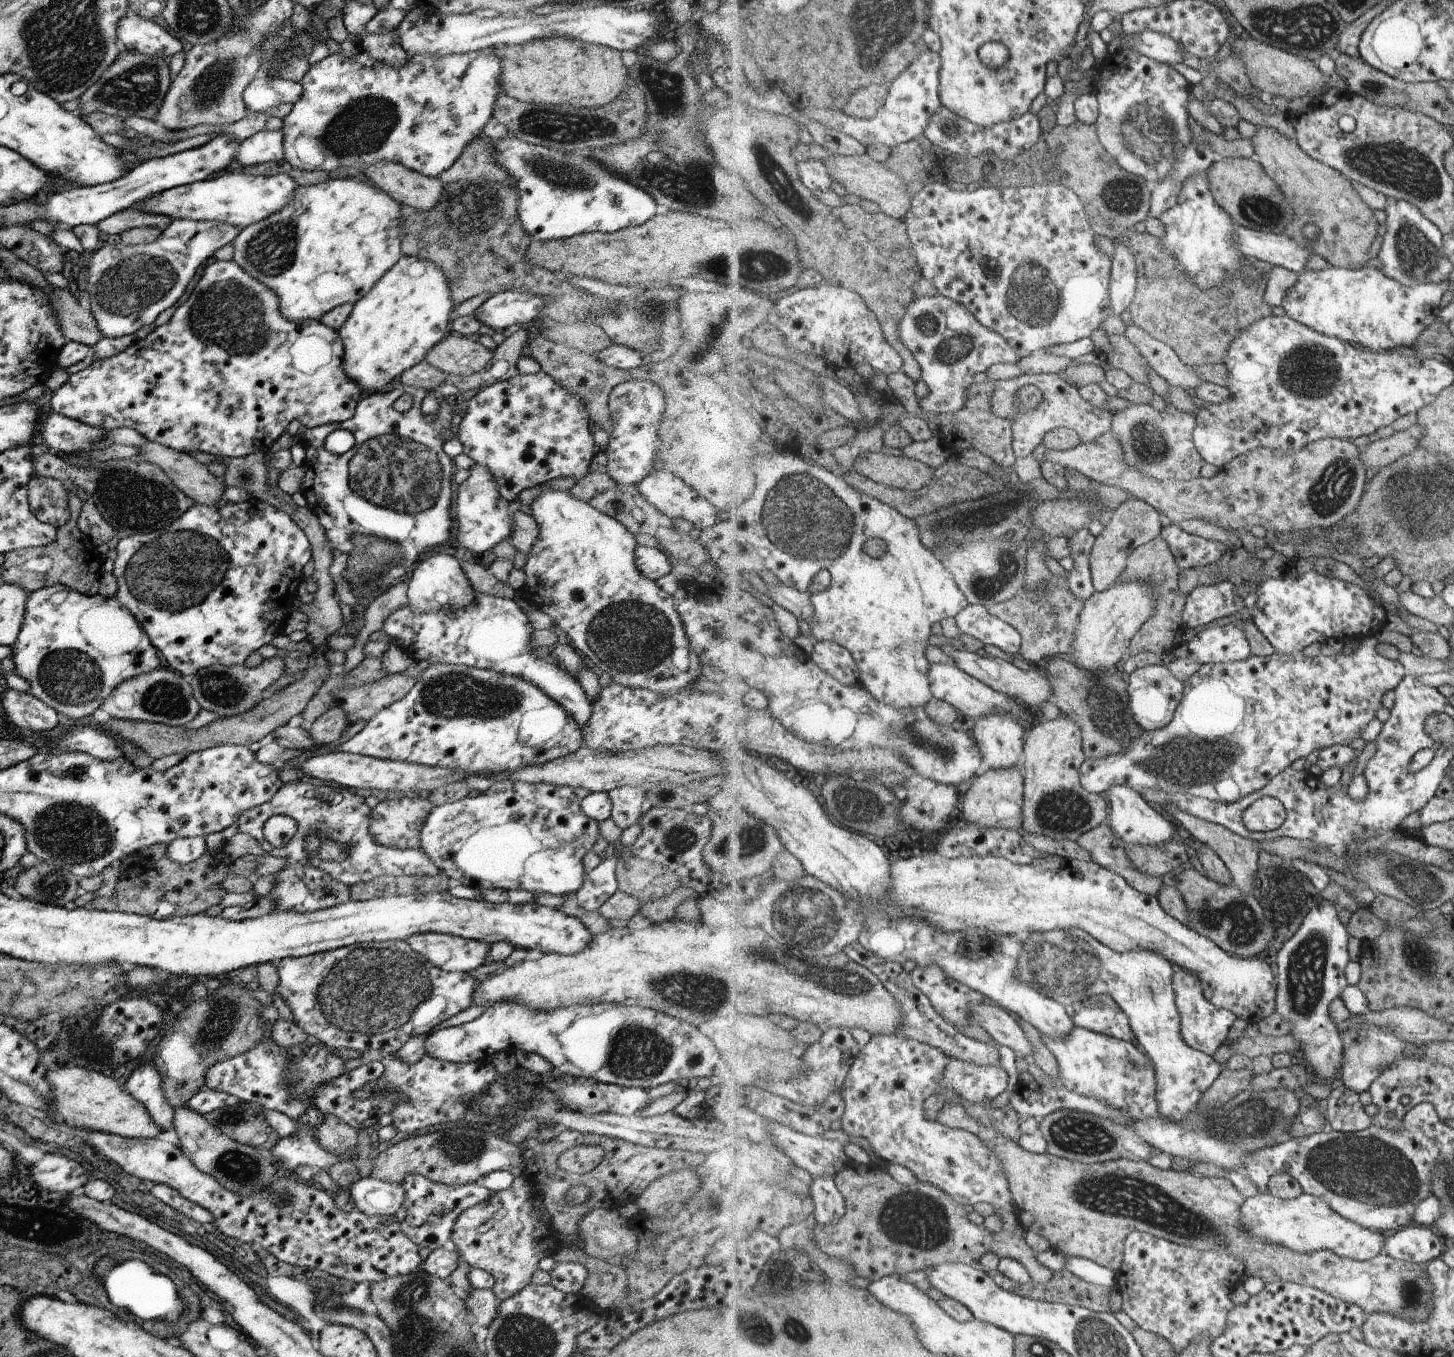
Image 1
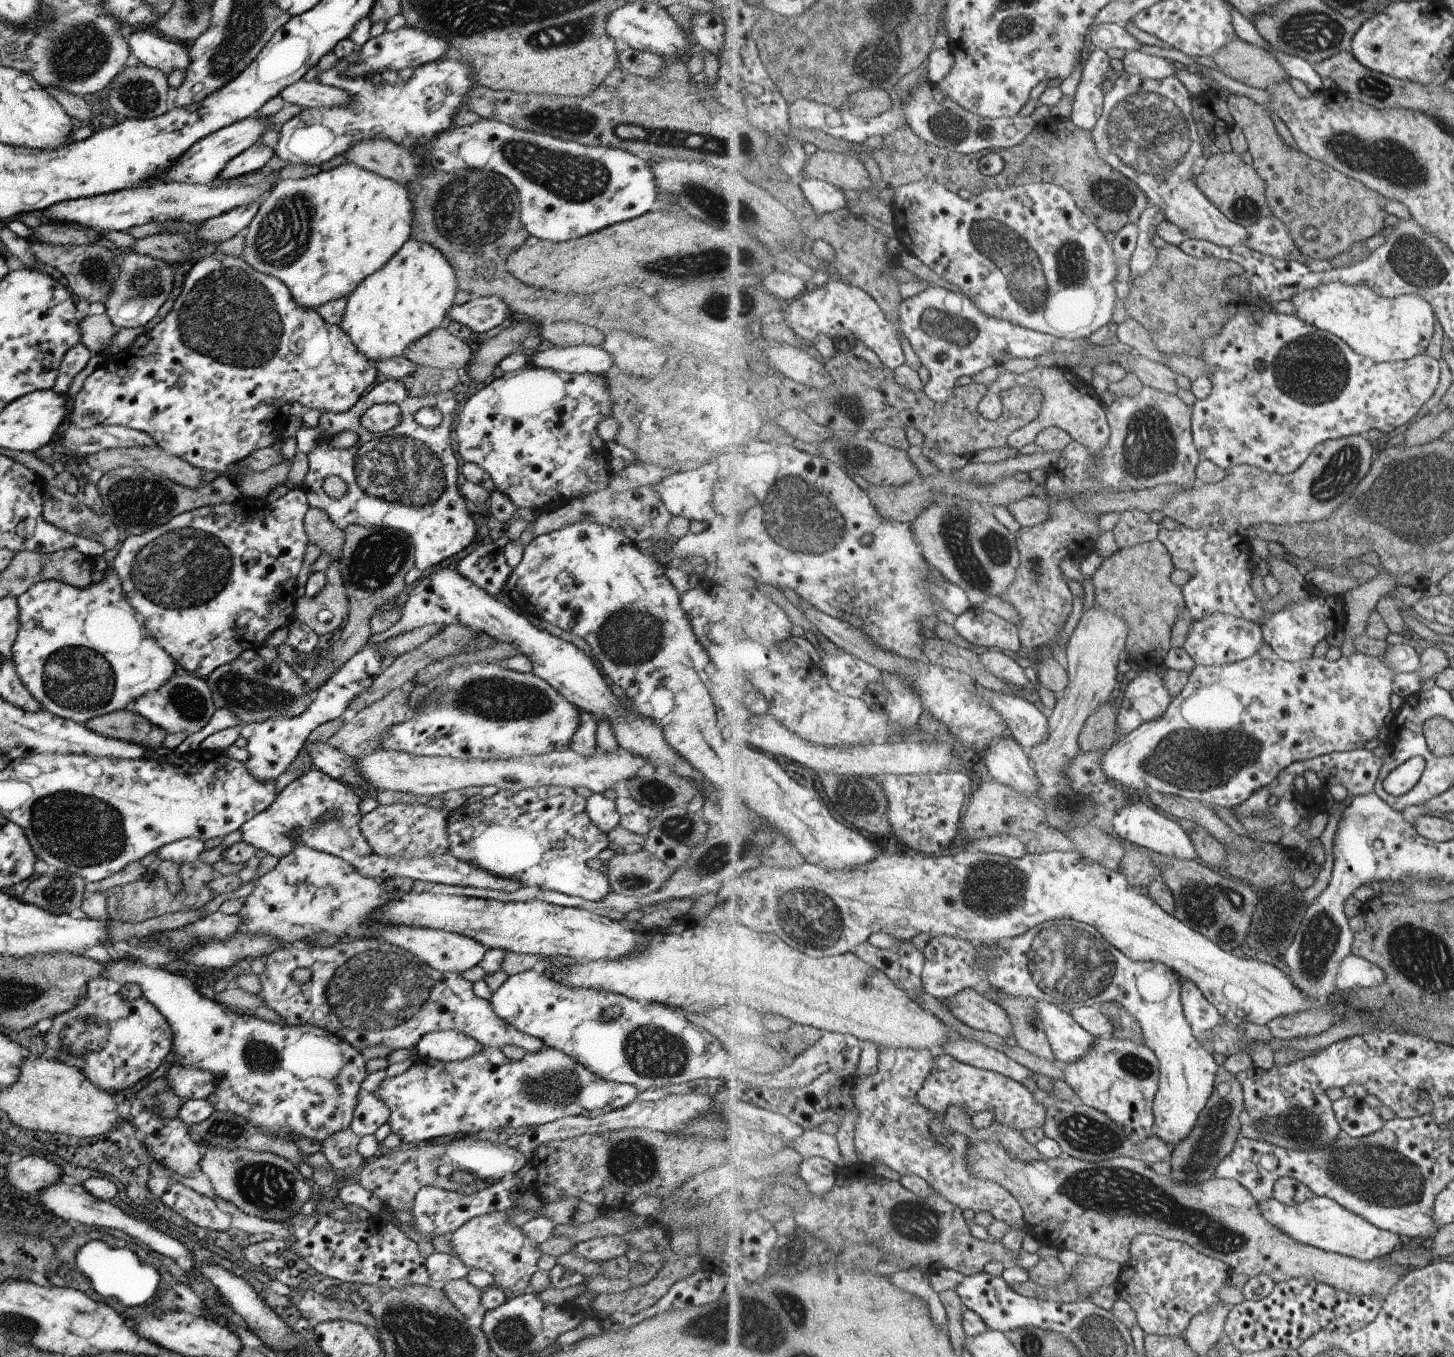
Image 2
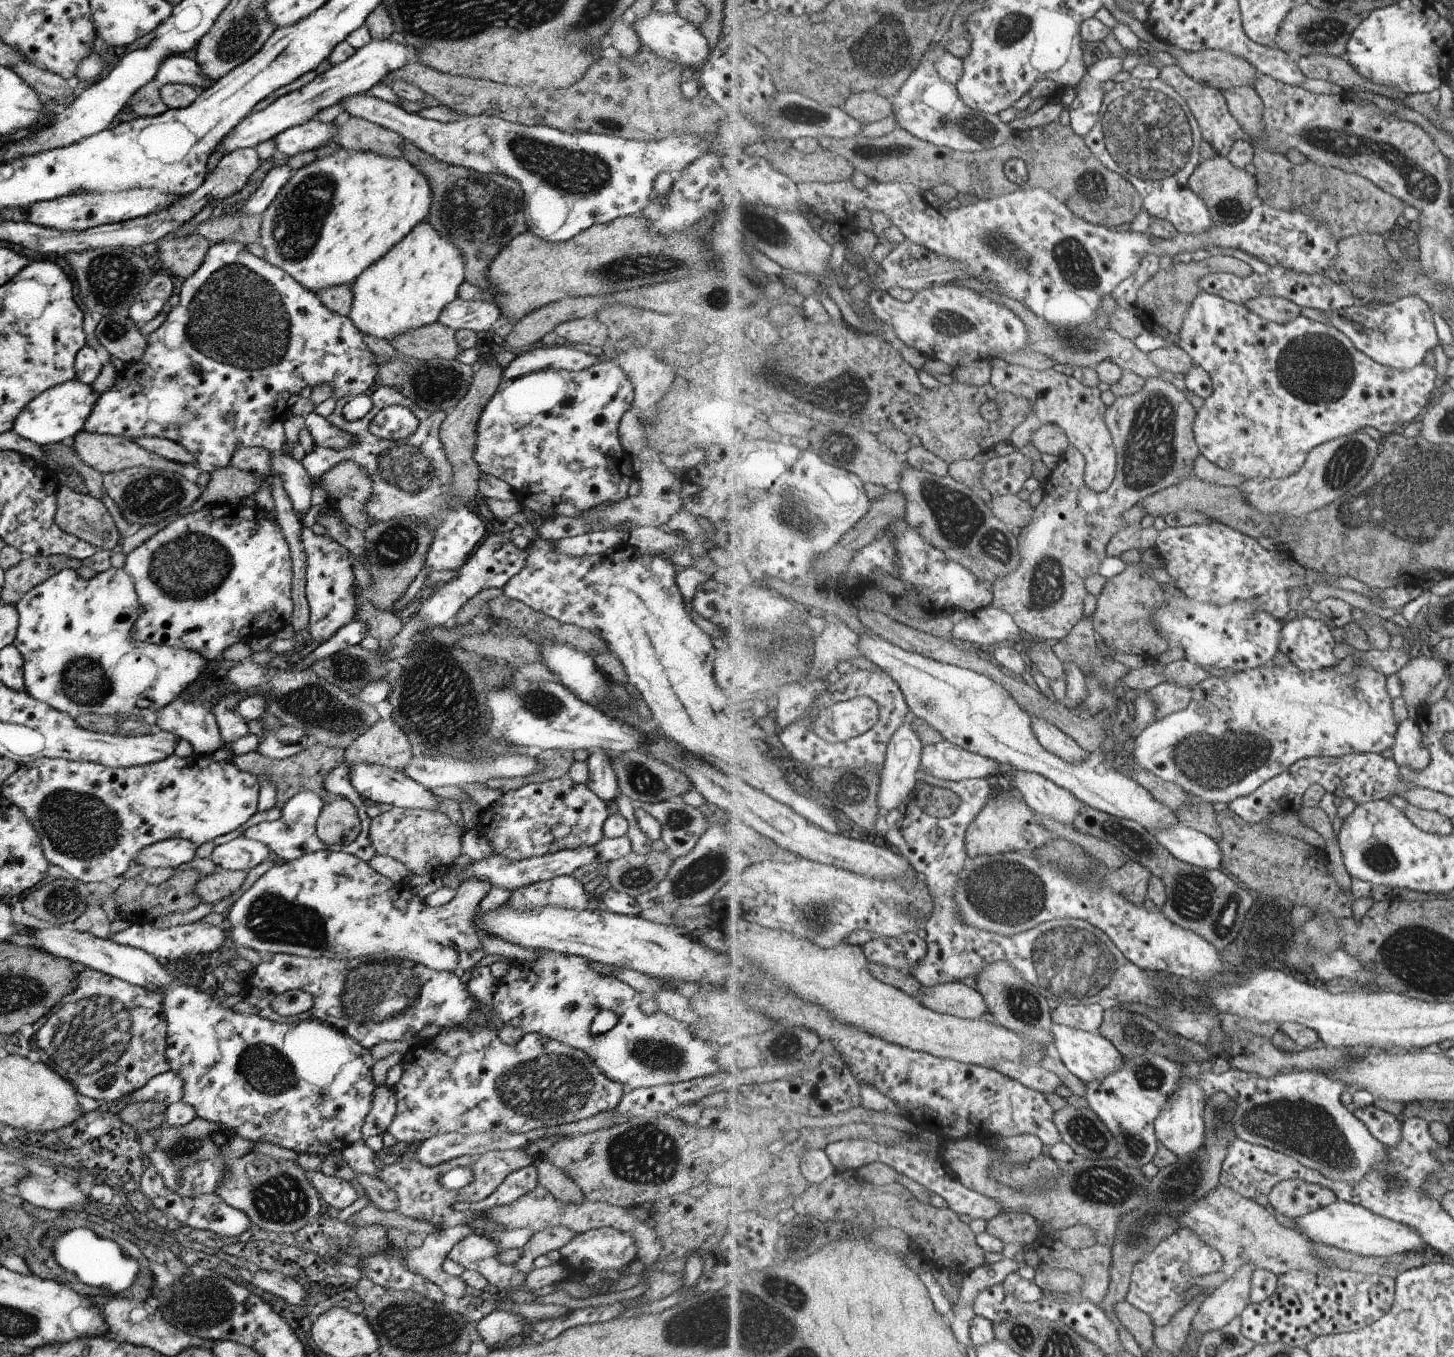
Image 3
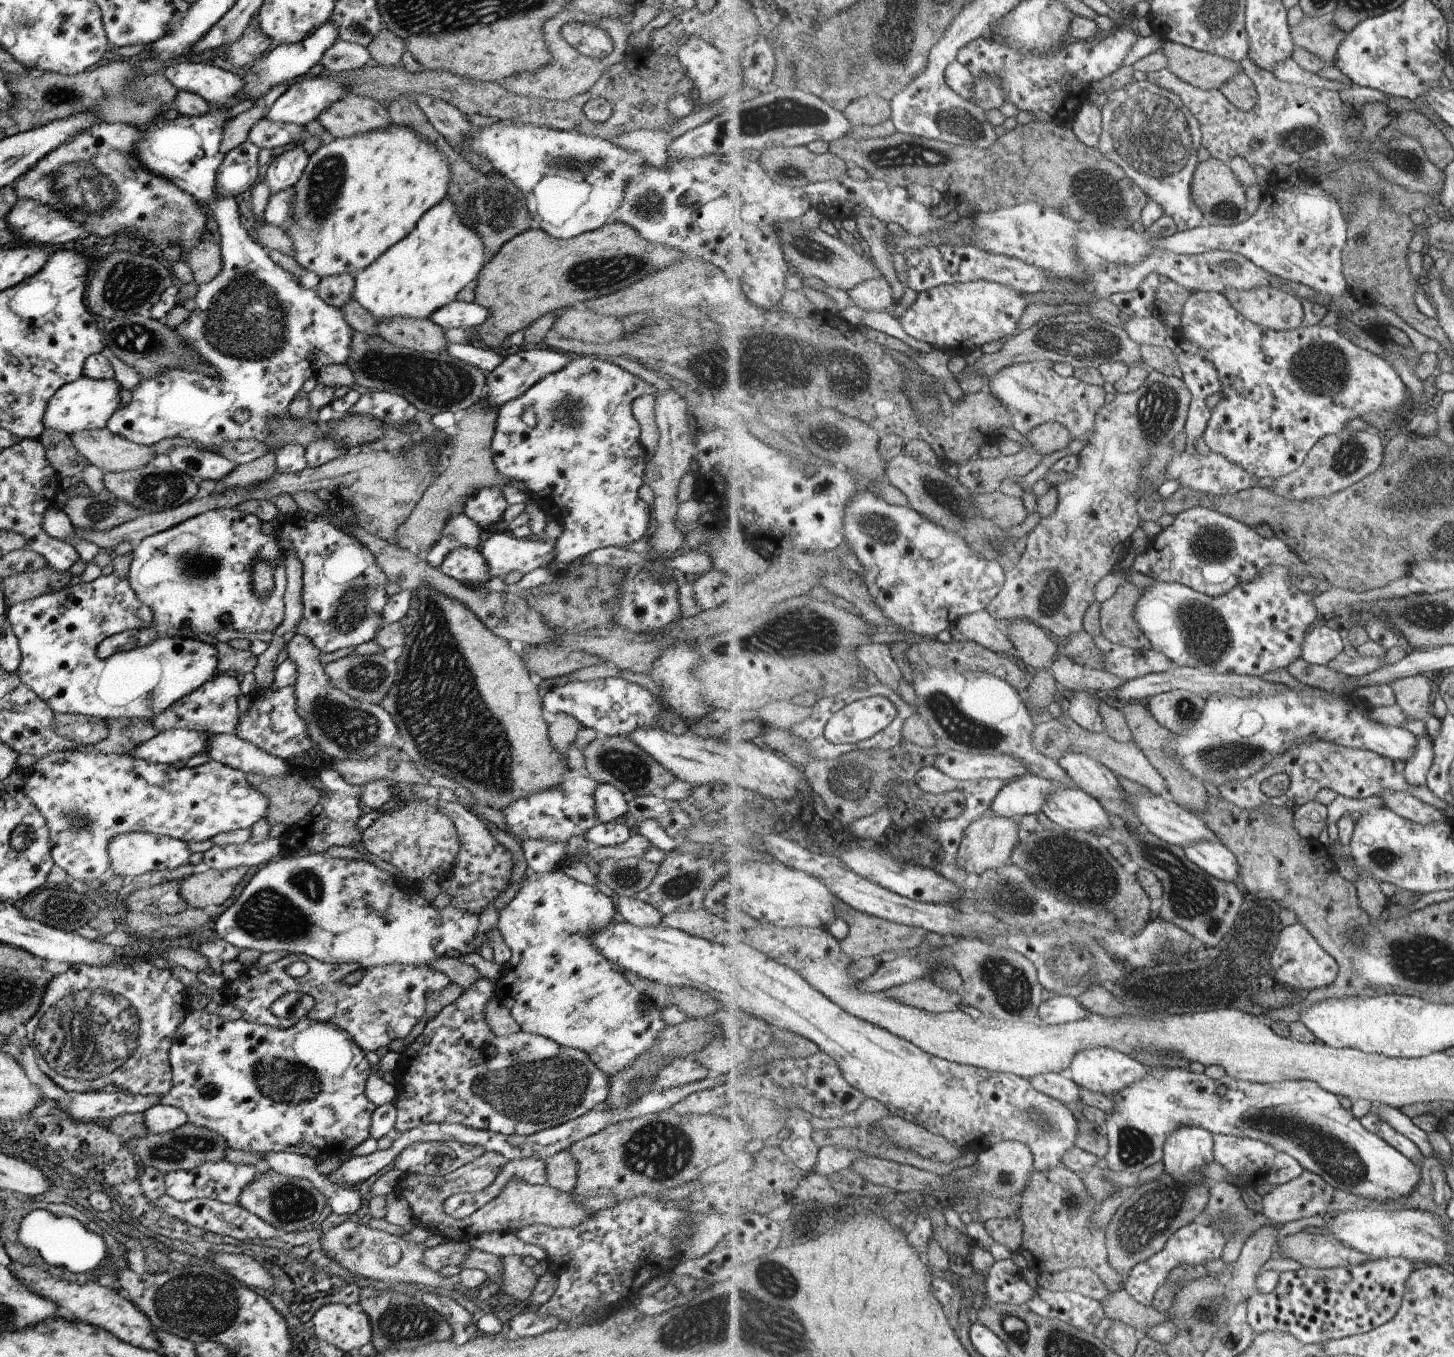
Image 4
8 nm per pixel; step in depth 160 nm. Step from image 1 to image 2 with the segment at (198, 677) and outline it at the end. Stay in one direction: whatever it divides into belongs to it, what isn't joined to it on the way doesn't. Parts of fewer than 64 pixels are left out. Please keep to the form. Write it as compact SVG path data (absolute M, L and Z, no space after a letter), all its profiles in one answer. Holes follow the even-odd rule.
M254 657L253 660L244 662L241 658L235 658L209 672L203 680L208 685L213 708L227 708L233 716L237 716L239 726L278 717L299 717L313 703L316 694L306 686L304 674L298 675L289 665L278 659Z

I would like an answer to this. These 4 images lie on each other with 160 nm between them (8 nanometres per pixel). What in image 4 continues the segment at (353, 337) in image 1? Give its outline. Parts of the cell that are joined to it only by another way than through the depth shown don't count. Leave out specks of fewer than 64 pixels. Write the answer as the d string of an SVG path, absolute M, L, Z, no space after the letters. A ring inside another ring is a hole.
M443 197L423 213L405 238L382 252L363 270L353 274L352 299L369 311L377 321L391 317L427 319L434 310L455 299L456 294L478 276L481 267L491 258L490 252L483 246L481 237L458 219L452 200Z

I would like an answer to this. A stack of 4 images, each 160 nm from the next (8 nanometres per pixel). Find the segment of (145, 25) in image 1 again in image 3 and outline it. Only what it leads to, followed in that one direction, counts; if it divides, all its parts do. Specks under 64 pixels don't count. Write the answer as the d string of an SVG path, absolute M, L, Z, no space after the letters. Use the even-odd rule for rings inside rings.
M181 54L165 56L165 60L161 60L161 64L157 66L153 80L159 86L180 83L199 87L200 91L209 88L212 84L211 80L205 80L205 76L195 61L187 57L184 58Z

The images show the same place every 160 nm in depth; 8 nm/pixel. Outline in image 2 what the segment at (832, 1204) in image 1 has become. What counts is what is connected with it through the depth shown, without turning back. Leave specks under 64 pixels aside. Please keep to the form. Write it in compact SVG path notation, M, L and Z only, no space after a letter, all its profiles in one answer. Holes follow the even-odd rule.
M814 1155L806 1160L802 1159L799 1164L799 1177L805 1183L807 1193L821 1198L835 1186L838 1169L839 1166L829 1159Z

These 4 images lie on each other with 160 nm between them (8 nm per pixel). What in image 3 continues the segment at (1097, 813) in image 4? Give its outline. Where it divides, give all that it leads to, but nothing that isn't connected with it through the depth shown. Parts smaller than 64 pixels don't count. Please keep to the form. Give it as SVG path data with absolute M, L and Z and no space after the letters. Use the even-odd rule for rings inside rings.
M1008 769L1013 786L1023 794L1024 801L1038 815L1052 817L1058 822L1074 824L1084 804L1073 792L1069 792L1055 782L1037 772Z

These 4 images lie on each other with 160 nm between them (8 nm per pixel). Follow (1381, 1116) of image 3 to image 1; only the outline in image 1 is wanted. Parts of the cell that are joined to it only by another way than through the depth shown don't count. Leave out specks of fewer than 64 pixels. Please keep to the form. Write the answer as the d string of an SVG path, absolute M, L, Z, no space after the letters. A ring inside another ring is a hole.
M1339 1086L1333 1088L1328 1098L1328 1122L1332 1130L1351 1133L1373 1127L1373 1117L1365 1112L1365 1106L1360 1100L1360 1094Z

